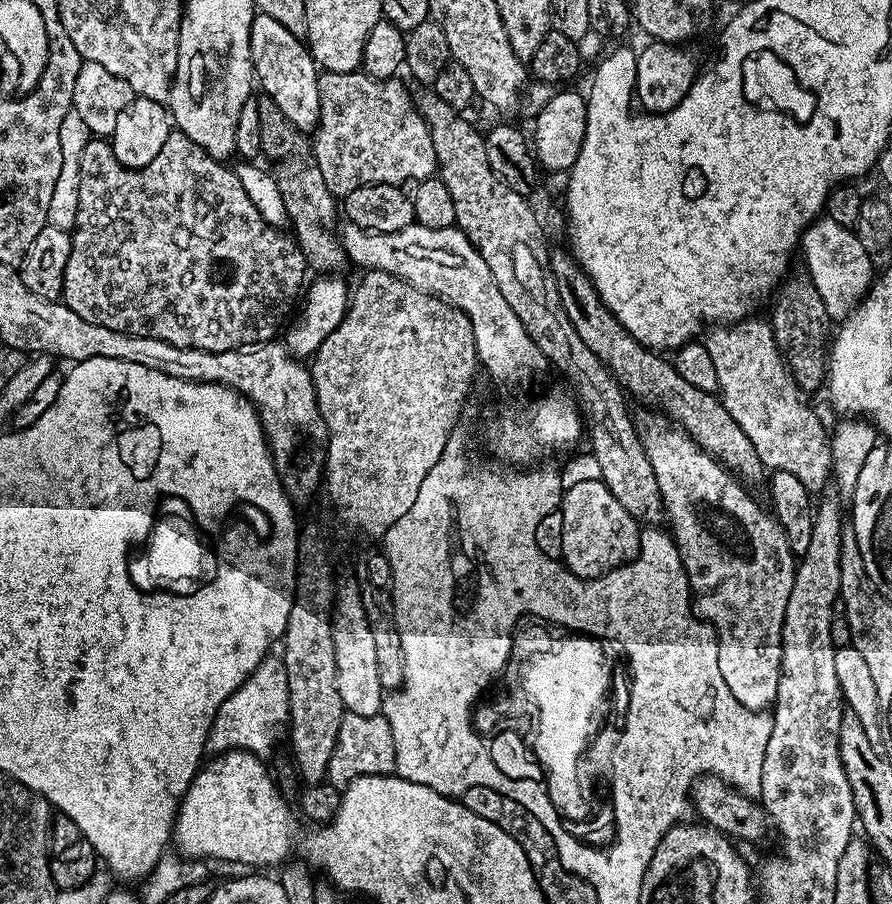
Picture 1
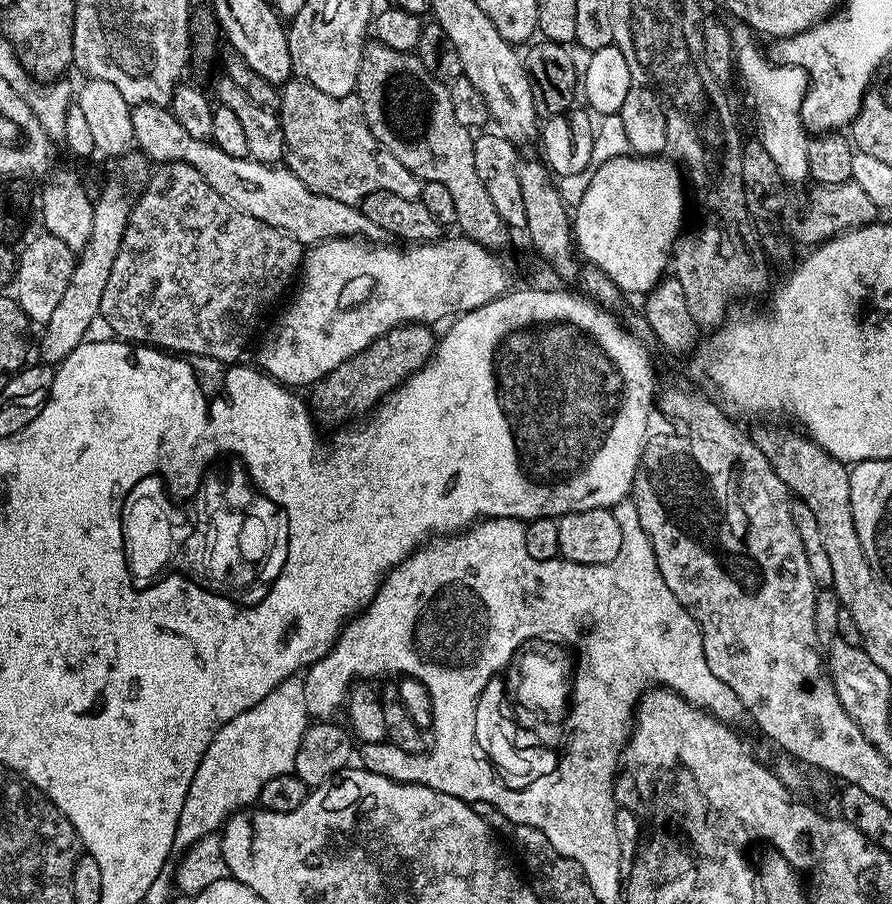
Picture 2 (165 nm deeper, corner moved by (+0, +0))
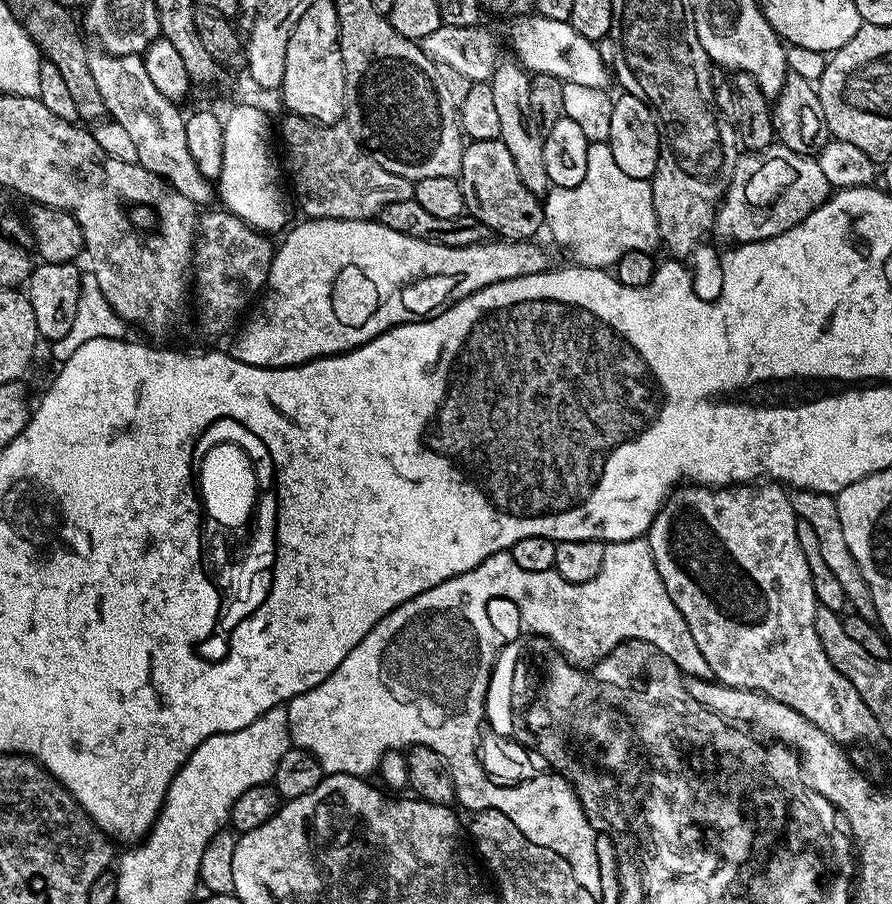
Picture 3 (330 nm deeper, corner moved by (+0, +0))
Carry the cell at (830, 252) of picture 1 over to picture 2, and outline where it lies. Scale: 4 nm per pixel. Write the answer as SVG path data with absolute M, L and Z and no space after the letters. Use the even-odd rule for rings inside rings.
M737 23L732 28L734 64L738 69L739 79L741 76L748 83L752 100L756 103L756 112L760 115L758 139L766 154L774 158L774 166L778 166L778 174L782 174L785 185L792 186L799 180L809 179L810 161L806 159L806 150L810 132L804 129L804 124L800 121L800 111L804 108L804 95L808 92L808 84L810 85L810 72L807 67L797 66L792 62L773 62L766 52L764 57L764 52L756 45L755 39L757 37L747 24Z

